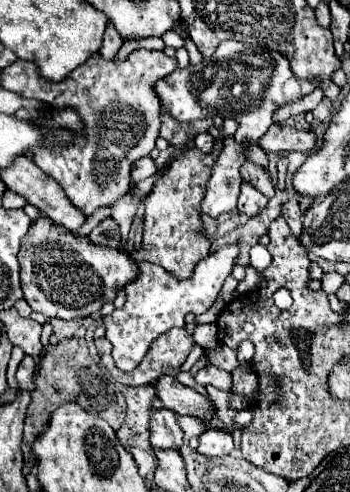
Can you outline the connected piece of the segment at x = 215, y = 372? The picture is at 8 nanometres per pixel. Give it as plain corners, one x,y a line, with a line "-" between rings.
205,367
197,372
195,375
197,383
206,386
212,385
217,389
231,392
232,375
217,367

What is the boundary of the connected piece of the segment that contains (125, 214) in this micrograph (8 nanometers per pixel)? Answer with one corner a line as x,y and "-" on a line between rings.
128,193
120,199
120,201
116,201
112,207
114,207
114,211
112,211
112,219
116,219
116,223
120,225
121,241
118,245
119,250
126,250
125,244
127,241
127,236
130,231
130,225
132,225
132,217
134,217
134,213
136,213
136,207
138,207
138,203
140,203
140,199
132,199

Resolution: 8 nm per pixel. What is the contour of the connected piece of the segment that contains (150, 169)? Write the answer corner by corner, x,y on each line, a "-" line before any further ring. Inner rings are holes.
142,157
142,159
134,161
134,167
132,167
132,171
130,171
130,181
132,181
132,185
136,185
136,183
152,177
156,171
158,171
158,169
156,169
154,159

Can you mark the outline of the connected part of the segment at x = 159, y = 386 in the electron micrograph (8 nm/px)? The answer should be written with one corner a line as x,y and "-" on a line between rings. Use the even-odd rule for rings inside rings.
164,375
156,381
156,397
162,401
162,405
170,411
176,411
178,415
196,415
204,421
214,419
214,407
210,399
202,397
194,389
178,383
174,377

